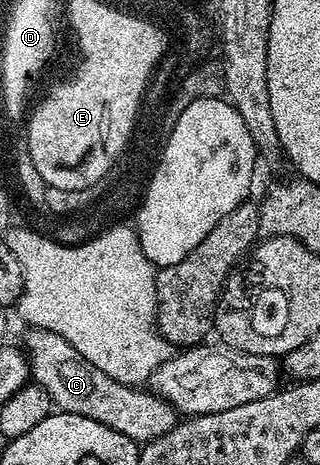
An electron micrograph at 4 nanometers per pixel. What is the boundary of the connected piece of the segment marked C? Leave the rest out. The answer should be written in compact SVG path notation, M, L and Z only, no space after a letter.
M44 327L25 330L22 350L28 357L28 370L31 382L37 383L52 398L53 408L66 415L90 417L90 421L98 421L126 437L130 437L137 445L143 445L170 433L178 422L178 413L173 407L157 398L149 390L136 385L119 383L114 377L102 373L66 337Z

